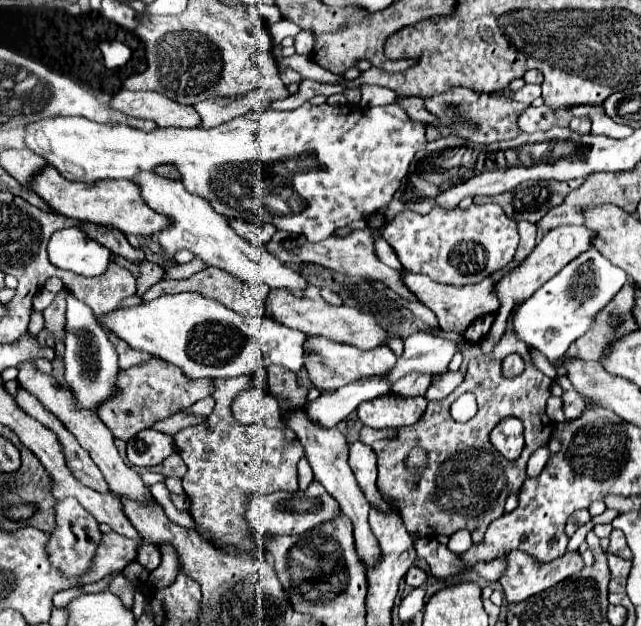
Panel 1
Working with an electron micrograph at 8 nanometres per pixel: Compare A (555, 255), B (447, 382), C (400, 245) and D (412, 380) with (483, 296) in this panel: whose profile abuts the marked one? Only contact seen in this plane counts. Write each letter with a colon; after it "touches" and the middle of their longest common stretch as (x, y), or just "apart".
A: touches (495, 296)
B: apart
C: touches (442, 282)
D: apart

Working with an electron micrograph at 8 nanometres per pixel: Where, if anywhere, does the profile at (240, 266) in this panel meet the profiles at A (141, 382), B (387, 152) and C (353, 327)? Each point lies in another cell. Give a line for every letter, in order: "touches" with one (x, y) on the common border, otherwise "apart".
A: apart
B: touches (203, 197)
C: touches (290, 289)

